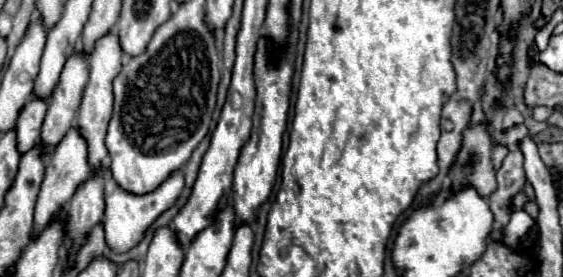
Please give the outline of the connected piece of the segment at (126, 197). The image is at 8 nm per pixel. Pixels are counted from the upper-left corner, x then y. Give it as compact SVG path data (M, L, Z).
M175 170L153 192L147 192L147 194L141 194L141 196L139 194L131 194L131 192L123 190L121 186L115 186L113 194L109 194L107 200L105 200L105 218L103 218L105 240L107 240L109 248L115 248L115 252L125 252L127 248L131 248L131 244L137 244L143 238L143 232L153 224L155 216L159 216L171 204L175 204L177 196L183 190L183 184L185 184L183 172Z

